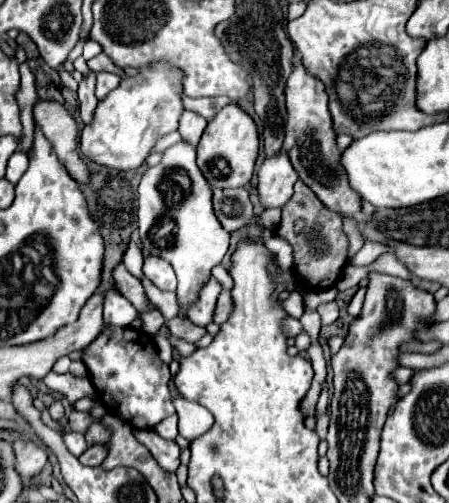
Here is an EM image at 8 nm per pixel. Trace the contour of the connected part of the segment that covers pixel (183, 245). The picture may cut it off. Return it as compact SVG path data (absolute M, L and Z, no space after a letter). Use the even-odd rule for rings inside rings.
M182 140L164 150L160 164L144 172L138 186L138 232L144 252L172 264L178 276L180 318L186 318L186 310L198 300L202 286L212 278L210 272L222 262L230 242L228 230L214 216L212 188L196 166L196 148L188 142Z

